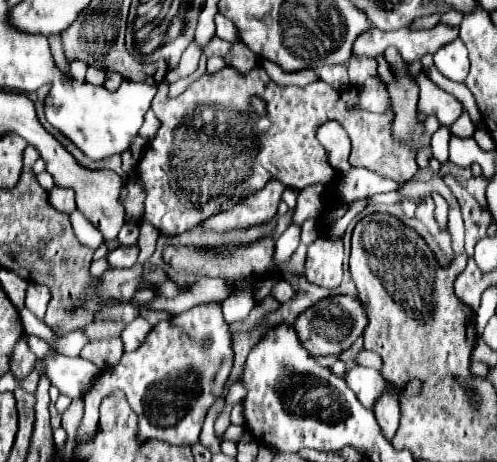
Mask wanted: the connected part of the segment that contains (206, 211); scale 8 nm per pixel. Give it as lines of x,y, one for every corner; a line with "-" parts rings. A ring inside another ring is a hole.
225,66
217,74
203,74
177,98
169,98
167,86
159,84
151,108
155,116
161,120
161,128
157,130
155,140
149,142
143,160
137,166
137,174
145,190
143,220
153,224
163,236
181,234
197,226
203,218
217,214
219,210
231,208
233,202
245,198
247,194
253,194
253,190
263,188
271,178
281,180
285,186
291,186
295,190
303,190
305,186
315,182
323,182
327,188
331,188
329,184
333,184
335,180
335,170
329,164
325,164
325,148
315,138
319,124
327,120
337,120
347,130
353,142
351,166
367,166
379,176
401,184
411,180
413,174
417,172
413,150
391,138
391,120
393,120
391,110
383,116
361,110
355,88
335,90
323,80
317,80
305,88
279,86
267,76
263,66
255,66
247,74
241,74
235,68
-
251,96
261,96
267,102
267,112
269,112
267,116
261,118
249,112
247,100

